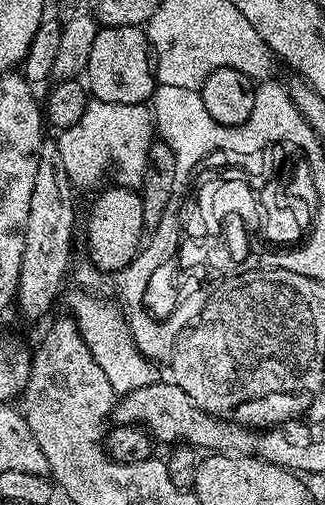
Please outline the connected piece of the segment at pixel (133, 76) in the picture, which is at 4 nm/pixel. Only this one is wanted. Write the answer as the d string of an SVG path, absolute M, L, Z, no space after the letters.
M106 25L98 28L84 76L89 77L88 92L98 101L124 105L146 104L155 88L155 65L151 60L148 32L139 25Z

